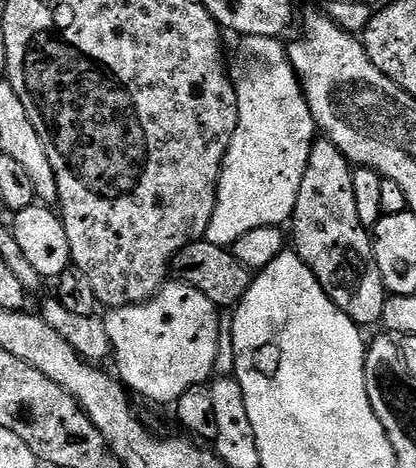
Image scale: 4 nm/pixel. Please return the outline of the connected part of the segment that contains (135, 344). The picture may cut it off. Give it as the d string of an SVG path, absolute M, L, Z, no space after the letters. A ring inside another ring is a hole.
M169 291L160 293L145 303L110 308L106 312L107 315L102 316L102 321L105 325L105 333L109 333L113 363L119 366L117 375L123 386L134 392L136 396L144 395L155 403L174 405L181 397L181 393L185 393L185 389L202 387L208 382L207 378L212 378L214 358L217 357L218 351L221 311L214 305L179 307L178 293Z

